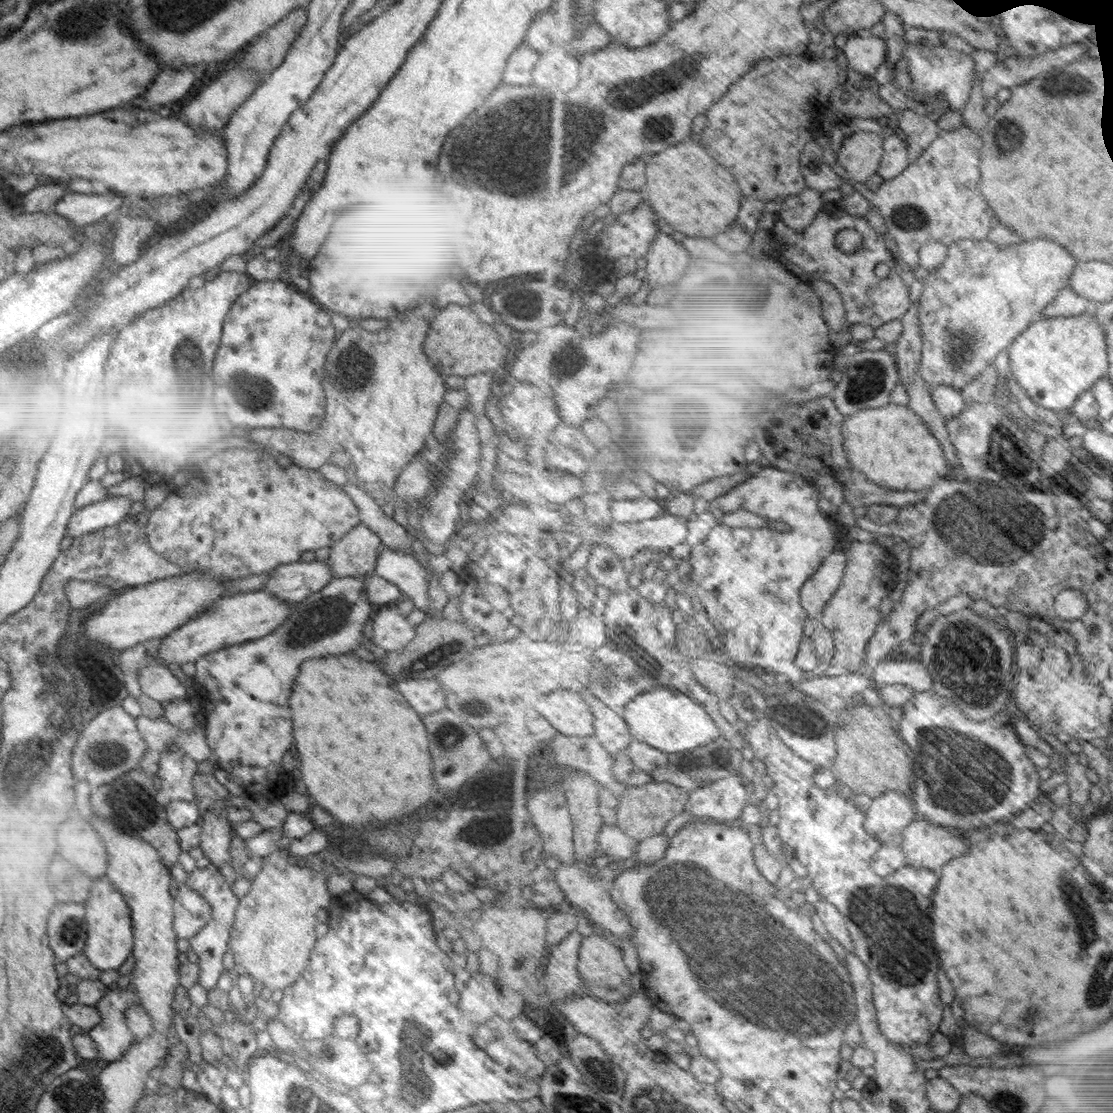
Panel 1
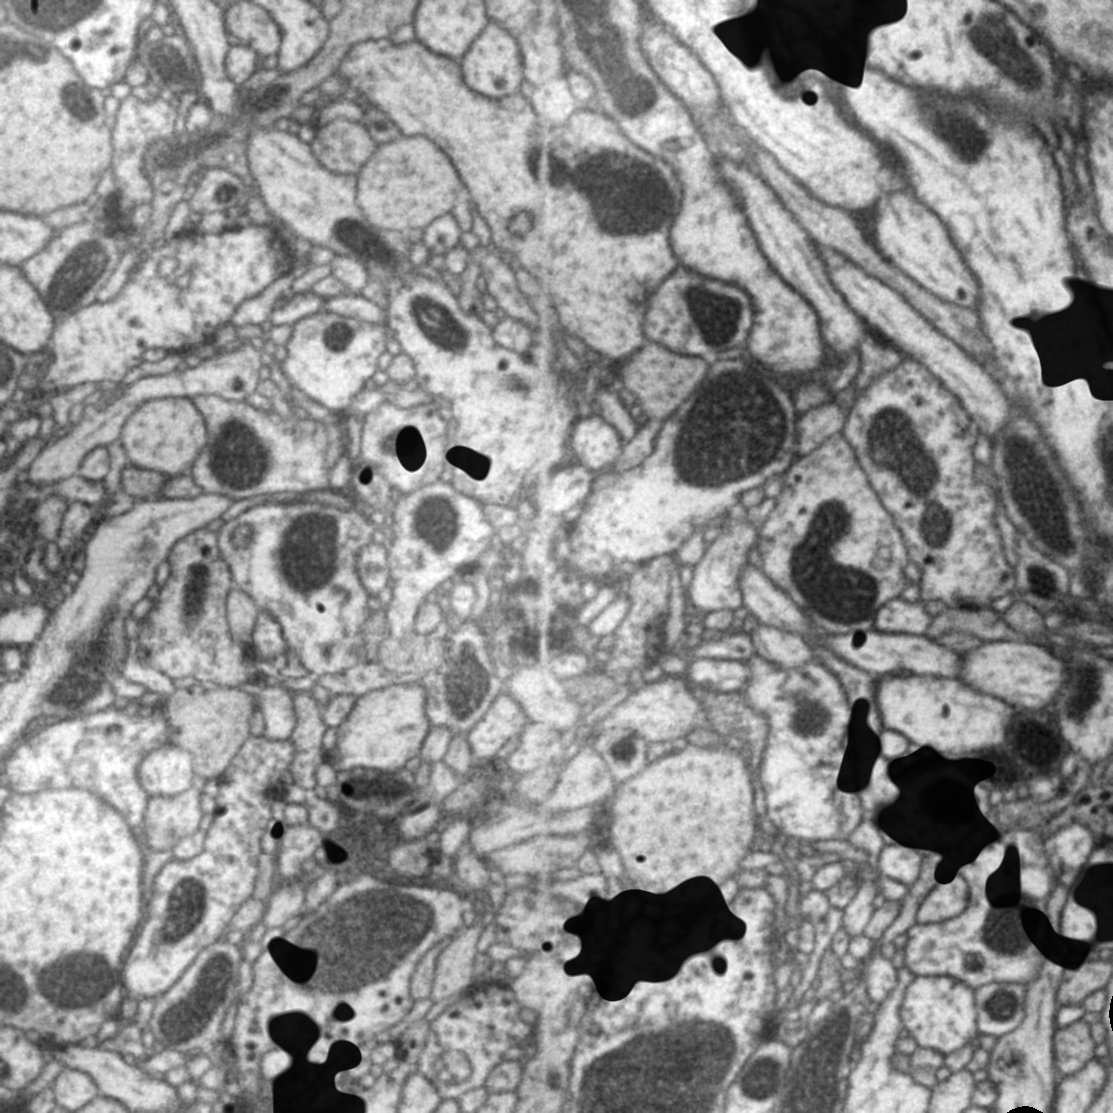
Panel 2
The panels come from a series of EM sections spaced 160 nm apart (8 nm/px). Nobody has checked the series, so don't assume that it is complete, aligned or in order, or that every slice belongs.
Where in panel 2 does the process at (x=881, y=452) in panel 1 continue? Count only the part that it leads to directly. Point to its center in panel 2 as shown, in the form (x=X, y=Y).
(x=163, y=435)

